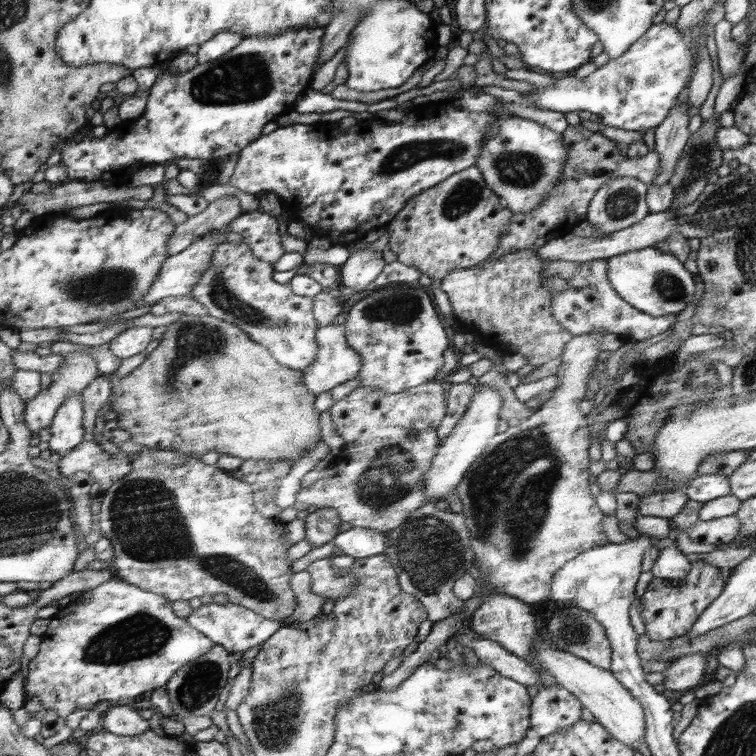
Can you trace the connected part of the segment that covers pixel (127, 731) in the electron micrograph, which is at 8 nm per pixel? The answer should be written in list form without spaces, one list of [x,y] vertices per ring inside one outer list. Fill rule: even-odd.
[[[117,706],[103,714],[101,728],[118,736],[134,736],[151,729],[149,720],[144,720],[134,706]]]

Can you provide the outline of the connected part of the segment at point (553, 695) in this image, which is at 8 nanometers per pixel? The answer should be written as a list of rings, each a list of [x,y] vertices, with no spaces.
[[[560,685],[540,686],[531,700],[531,727],[544,737],[582,719],[582,704]]]

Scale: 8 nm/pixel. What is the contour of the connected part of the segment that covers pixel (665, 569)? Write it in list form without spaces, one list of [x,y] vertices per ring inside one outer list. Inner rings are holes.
[[[674,542],[672,545],[660,549],[660,554],[652,568],[652,574],[656,578],[664,578],[670,582],[679,583],[688,575],[690,570],[690,560]]]

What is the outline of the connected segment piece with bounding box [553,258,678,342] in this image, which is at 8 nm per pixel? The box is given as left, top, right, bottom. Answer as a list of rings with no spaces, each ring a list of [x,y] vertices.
[[[588,260],[580,263],[576,269],[574,277],[567,281],[566,290],[556,292],[553,307],[555,308],[555,318],[560,324],[572,332],[575,336],[590,334],[590,332],[602,328],[606,333],[617,334],[620,337],[627,337],[641,341],[652,338],[661,332],[666,332],[672,324],[678,321],[676,315],[650,316],[642,312],[635,306],[628,304],[615,291],[608,277],[608,260]]]

